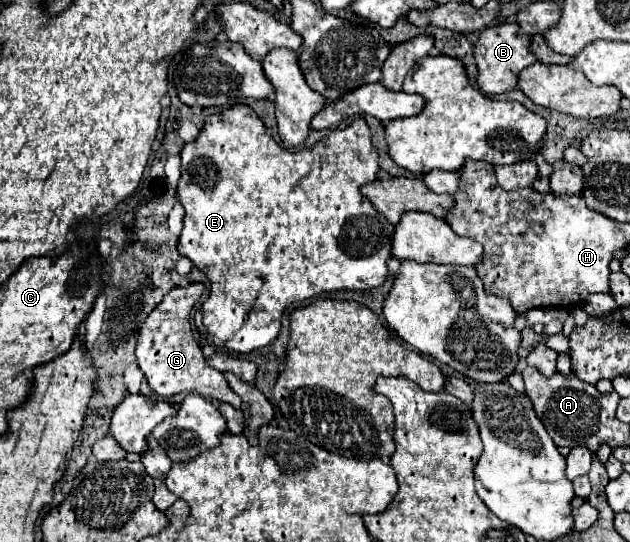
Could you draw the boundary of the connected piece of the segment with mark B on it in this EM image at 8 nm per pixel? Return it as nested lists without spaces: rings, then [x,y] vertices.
[[[502,23],[490,26],[480,33],[480,39],[474,47],[474,57],[476,57],[476,65],[478,65],[478,85],[482,91],[486,91],[490,95],[500,95],[500,93],[508,93],[508,91],[516,89],[520,71],[538,61],[530,51],[532,37],[522,35],[522,33],[518,33],[518,30],[517,23]]]

